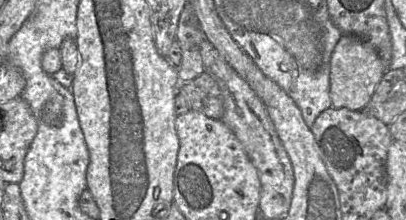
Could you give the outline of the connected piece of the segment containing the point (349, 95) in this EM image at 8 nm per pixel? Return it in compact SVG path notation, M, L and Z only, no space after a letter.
M343 34L337 42L330 60L332 107L361 111L371 99L385 71L385 64L368 41L353 35Z

